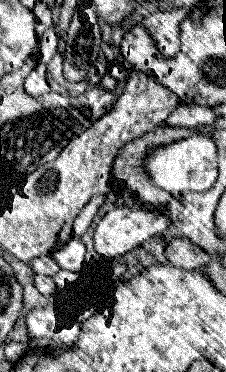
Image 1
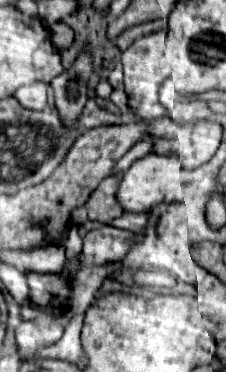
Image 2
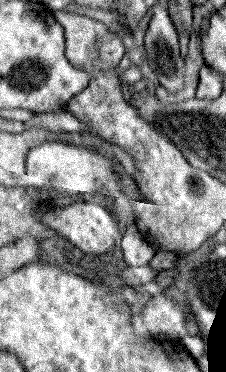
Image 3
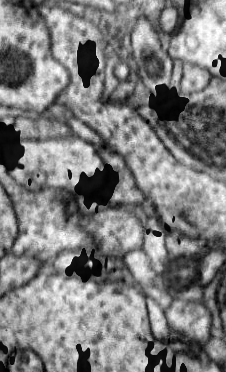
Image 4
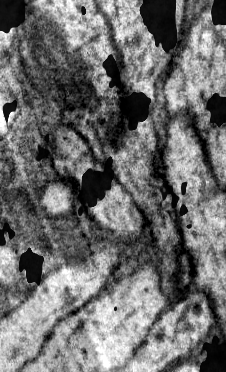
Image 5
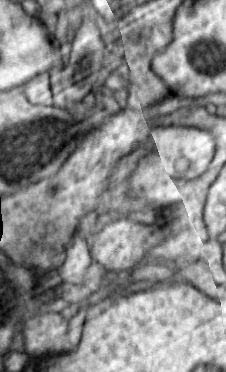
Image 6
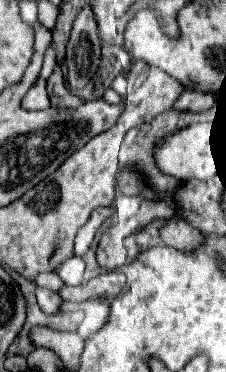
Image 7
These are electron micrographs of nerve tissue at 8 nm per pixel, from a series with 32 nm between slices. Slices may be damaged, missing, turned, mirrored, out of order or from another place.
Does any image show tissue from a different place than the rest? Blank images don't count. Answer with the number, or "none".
5

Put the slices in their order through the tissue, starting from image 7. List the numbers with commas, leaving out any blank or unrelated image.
7, 1, 3, 6, 4, 2

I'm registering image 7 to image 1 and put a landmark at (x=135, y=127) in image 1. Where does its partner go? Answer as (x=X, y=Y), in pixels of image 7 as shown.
(x=135, y=114)

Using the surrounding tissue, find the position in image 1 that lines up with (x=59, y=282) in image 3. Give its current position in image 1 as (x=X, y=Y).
(x=147, y=287)

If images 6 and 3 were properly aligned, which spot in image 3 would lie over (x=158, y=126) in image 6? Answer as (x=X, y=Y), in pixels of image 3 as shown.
(x=81, y=143)

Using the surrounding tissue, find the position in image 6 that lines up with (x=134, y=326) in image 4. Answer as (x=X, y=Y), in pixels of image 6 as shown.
(x=96, y=338)

